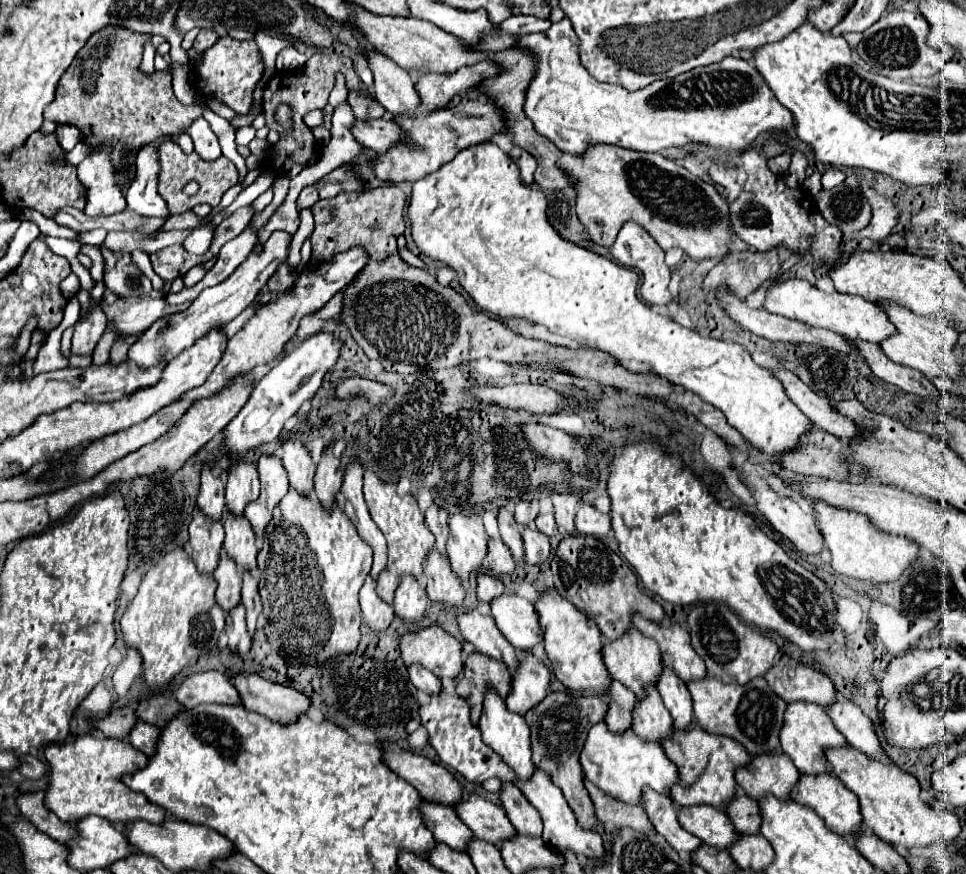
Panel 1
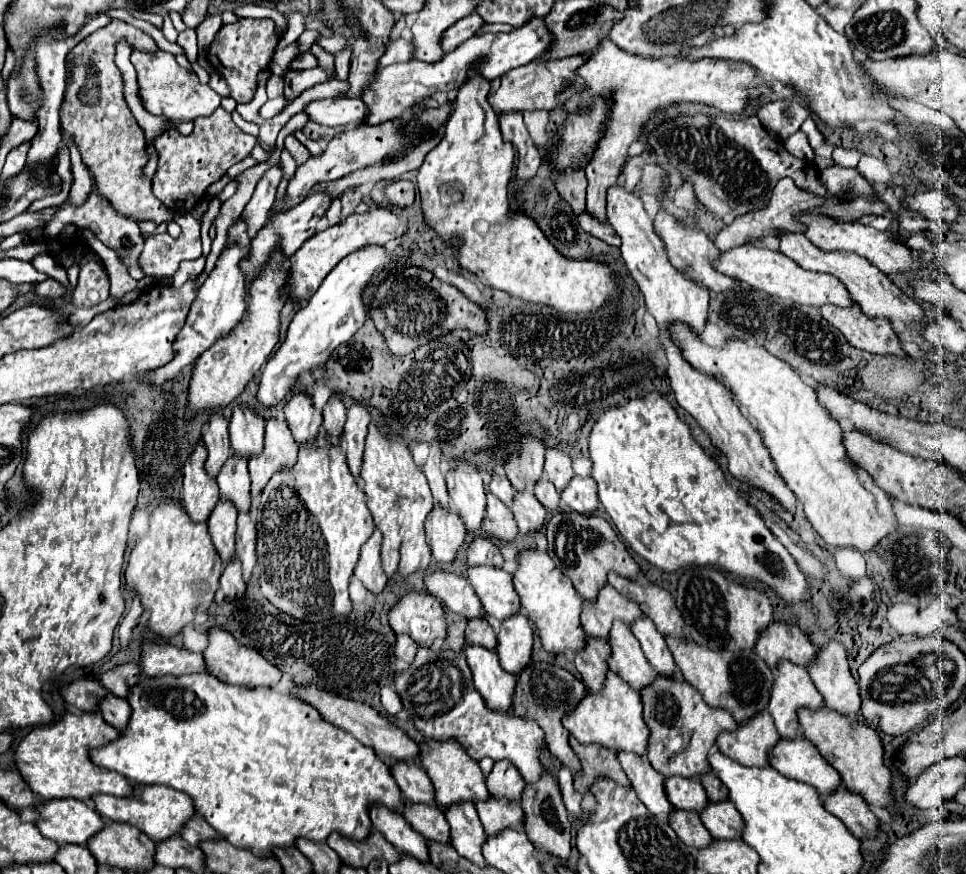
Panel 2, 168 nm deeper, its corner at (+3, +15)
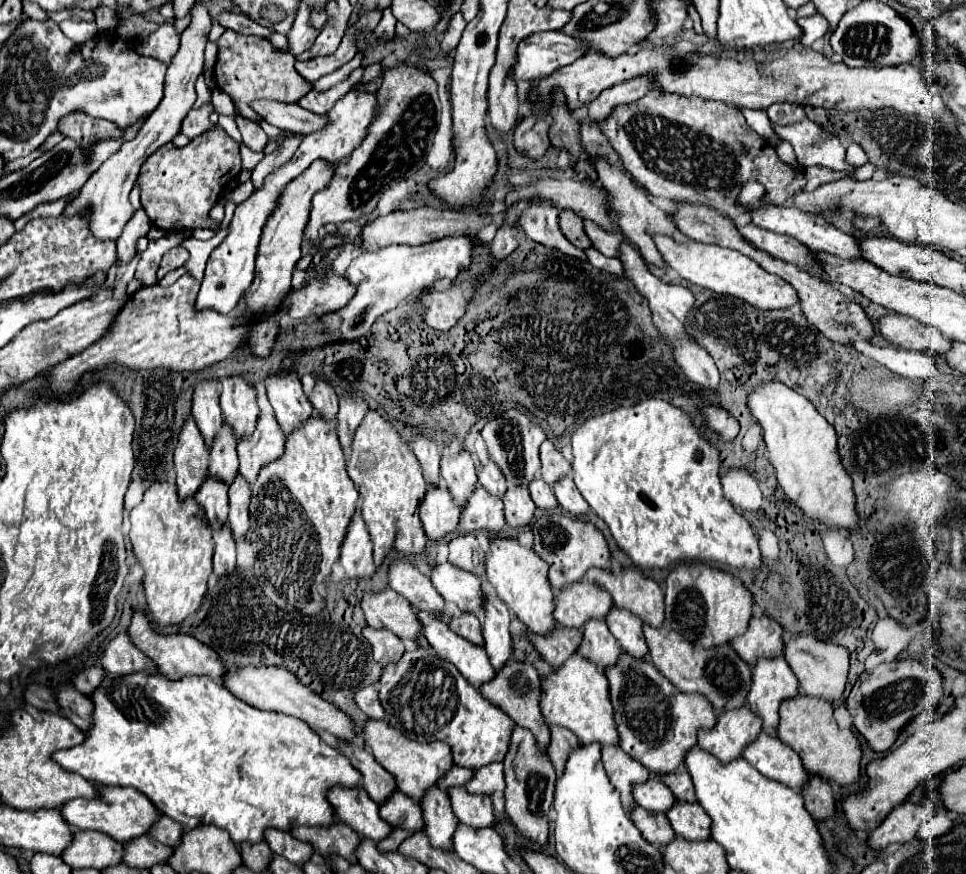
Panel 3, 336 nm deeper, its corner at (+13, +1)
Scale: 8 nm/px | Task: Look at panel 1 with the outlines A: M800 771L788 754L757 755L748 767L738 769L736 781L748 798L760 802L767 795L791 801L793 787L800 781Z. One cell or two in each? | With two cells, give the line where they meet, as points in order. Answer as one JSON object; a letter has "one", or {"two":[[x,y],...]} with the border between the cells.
{"A":"one"}

